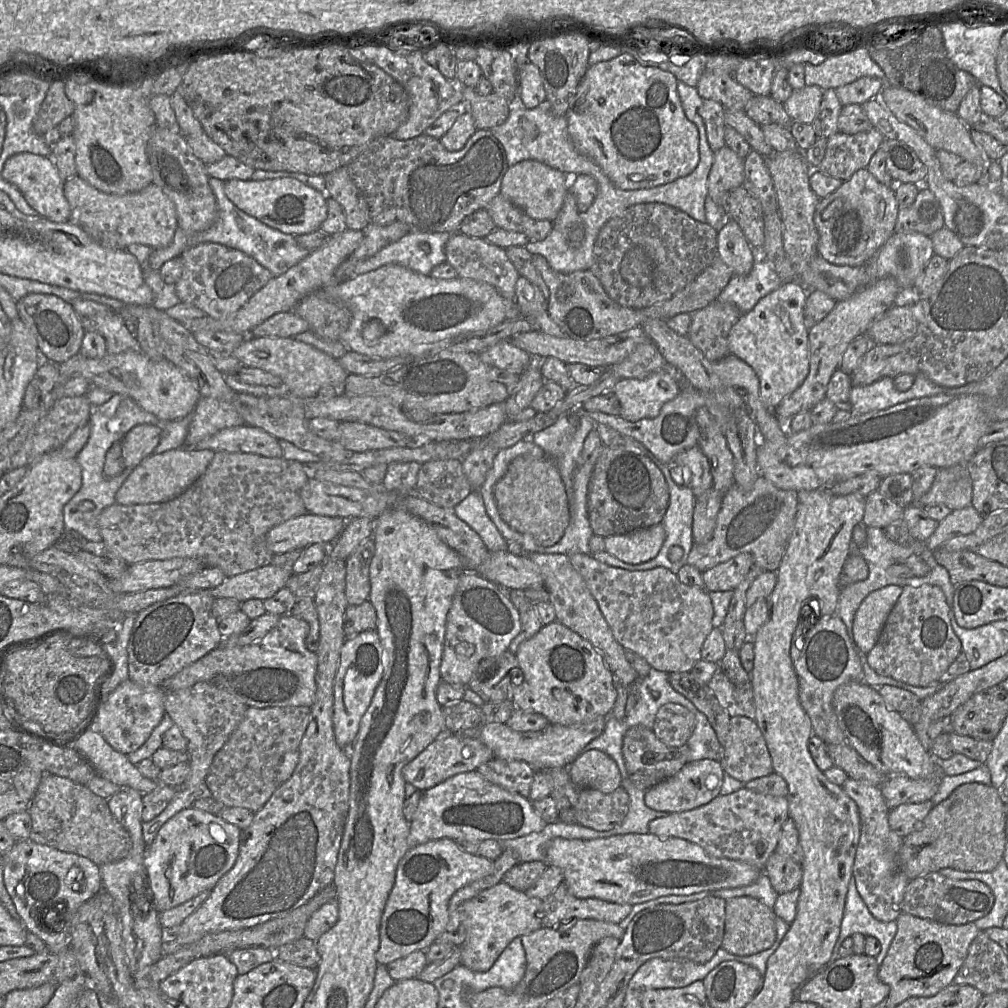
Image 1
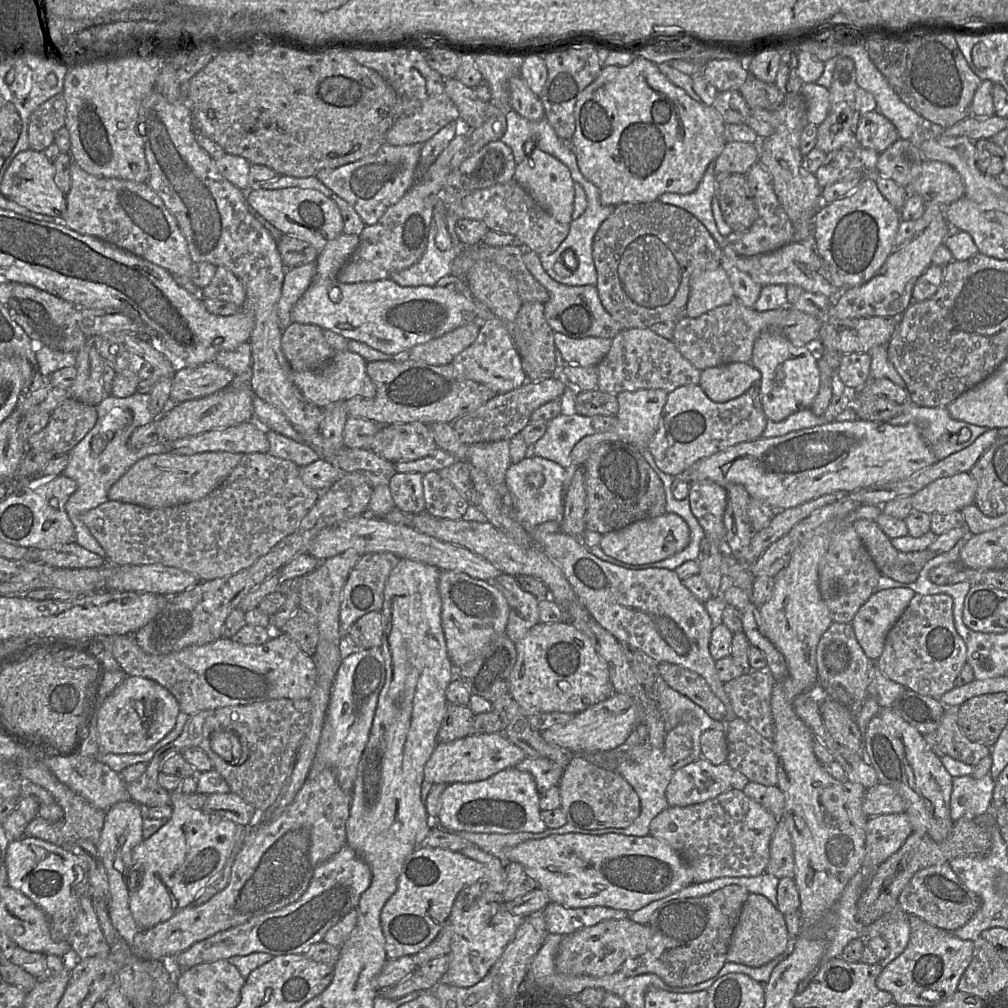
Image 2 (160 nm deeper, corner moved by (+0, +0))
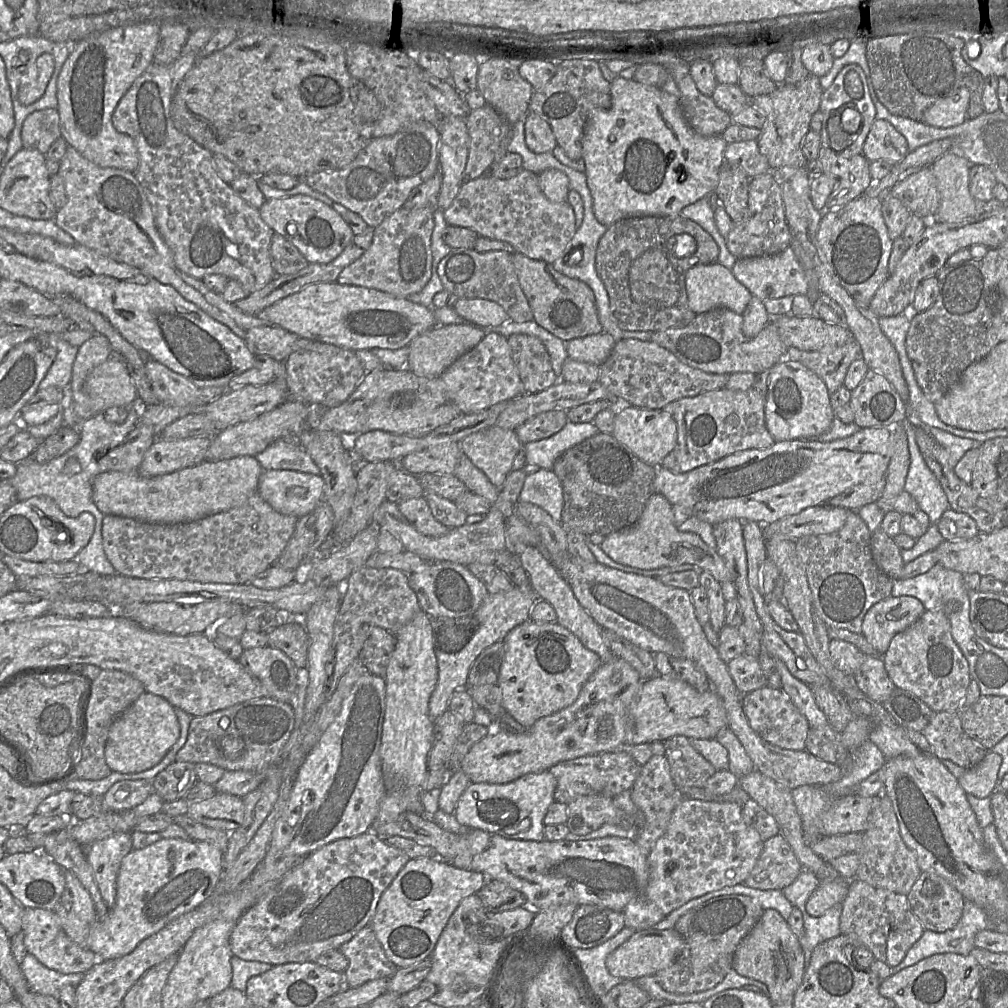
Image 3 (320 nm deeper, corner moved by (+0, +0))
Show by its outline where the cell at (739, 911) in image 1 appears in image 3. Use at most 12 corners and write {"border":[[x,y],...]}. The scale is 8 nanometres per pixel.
{"border":[[775,909],[737,947],[733,969],[793,1001],[806,972],[800,940]]}

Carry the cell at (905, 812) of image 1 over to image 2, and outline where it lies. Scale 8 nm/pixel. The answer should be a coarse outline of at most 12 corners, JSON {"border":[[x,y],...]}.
{"border":[[905,812],[869,818],[861,871],[870,877],[912,832]]}

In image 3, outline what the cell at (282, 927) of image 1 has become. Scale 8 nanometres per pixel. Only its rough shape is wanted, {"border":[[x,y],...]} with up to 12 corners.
{"border":[[373,831],[304,857],[236,921],[233,956],[314,962],[409,860]]}

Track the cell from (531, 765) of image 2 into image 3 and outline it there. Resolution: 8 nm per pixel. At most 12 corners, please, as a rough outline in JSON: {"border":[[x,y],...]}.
{"border":[[628,748],[563,761],[549,769],[554,799],[613,799],[642,767]]}

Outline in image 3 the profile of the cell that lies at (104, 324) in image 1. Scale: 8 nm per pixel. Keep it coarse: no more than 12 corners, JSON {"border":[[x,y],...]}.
{"border":[[154,359],[145,370],[159,402],[186,406],[190,380]]}

